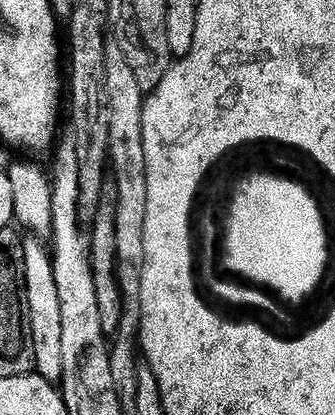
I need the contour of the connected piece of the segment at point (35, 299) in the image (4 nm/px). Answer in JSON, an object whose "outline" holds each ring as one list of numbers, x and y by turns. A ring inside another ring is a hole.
{"outline":[[28,239,24,242,26,259,26,299,30,315,30,331,36,344,35,372,53,383,64,376,62,361,62,306,58,299,58,283,54,283,54,267,50,249,43,240]]}

